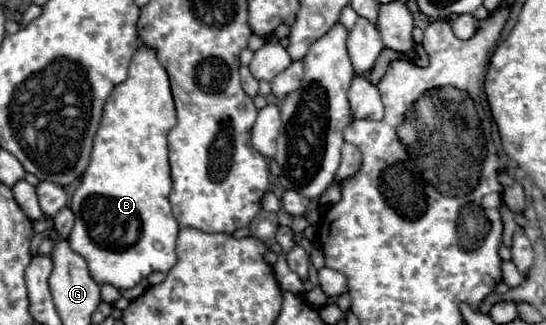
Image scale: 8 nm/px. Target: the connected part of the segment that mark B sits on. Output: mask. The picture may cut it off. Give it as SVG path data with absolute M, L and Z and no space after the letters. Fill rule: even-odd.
M141 43L139 49L135 51L133 55L133 61L131 61L131 67L129 67L129 75L123 83L115 85L115 89L111 91L107 103L105 103L105 109L103 109L103 119L101 119L101 125L99 125L99 131L93 139L93 151L91 151L91 161L89 161L89 167L87 171L83 173L81 177L81 185L77 187L77 191L73 193L71 197L71 211L75 213L75 225L71 229L71 235L69 235L69 247L79 253L87 265L89 265L89 271L91 275L95 275L95 281L99 285L103 283L111 283L115 285L117 289L129 289L133 285L137 285L143 277L147 277L149 273L153 271L169 271L175 263L177 263L177 251L175 251L175 243L177 243L177 233L179 233L179 225L171 213L171 205L169 205L169 193L171 193L171 175L169 175L169 161L167 161L167 133L175 127L177 123L177 117L175 117L175 103L173 103L173 95L171 95L171 85L169 85L169 75L165 71L165 67L161 65L159 57L157 57L157 51L151 49L149 45Z

